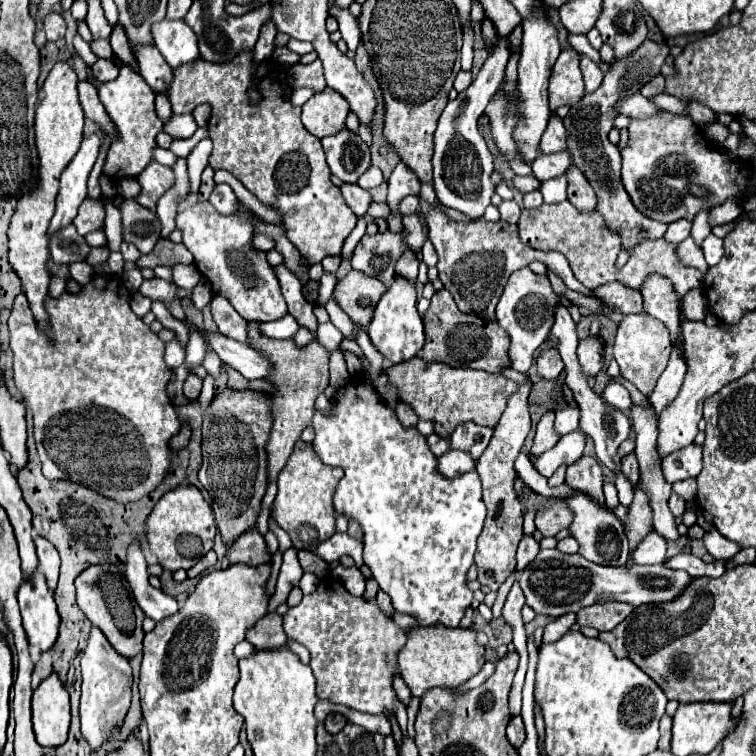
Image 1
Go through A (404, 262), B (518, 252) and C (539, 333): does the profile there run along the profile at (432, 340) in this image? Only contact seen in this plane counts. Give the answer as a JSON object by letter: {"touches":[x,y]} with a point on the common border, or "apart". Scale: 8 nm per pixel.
{"A":"apart","B":{"touches":[465,309]},"C":{"touches":[509,339]}}

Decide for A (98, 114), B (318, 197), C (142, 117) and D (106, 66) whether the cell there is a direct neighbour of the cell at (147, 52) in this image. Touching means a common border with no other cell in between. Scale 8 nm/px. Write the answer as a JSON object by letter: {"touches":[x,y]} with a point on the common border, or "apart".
{"A":"apart","B":{"touches":[171,82]},"C":{"touches":[146,83]},"D":"apart"}

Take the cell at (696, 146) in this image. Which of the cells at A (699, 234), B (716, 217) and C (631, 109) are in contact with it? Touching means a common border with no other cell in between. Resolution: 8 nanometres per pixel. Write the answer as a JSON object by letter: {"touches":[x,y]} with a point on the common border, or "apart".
{"A":{"touches":[699,211]},"B":{"touches":[724,203]},"C":{"touches":[645,117]}}

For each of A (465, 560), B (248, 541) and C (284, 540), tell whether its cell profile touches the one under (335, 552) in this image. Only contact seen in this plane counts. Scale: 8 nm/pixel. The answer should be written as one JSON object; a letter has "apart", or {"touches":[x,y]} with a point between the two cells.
{"A":{"touches":[363,552]},"B":"apart","C":"apart"}

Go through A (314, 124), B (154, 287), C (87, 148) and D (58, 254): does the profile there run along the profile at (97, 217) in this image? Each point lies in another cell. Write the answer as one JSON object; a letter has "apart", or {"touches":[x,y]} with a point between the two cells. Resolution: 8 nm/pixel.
{"A":"apart","B":"apart","C":{"touches":[77,211]},"D":{"touches":[77,230]}}

